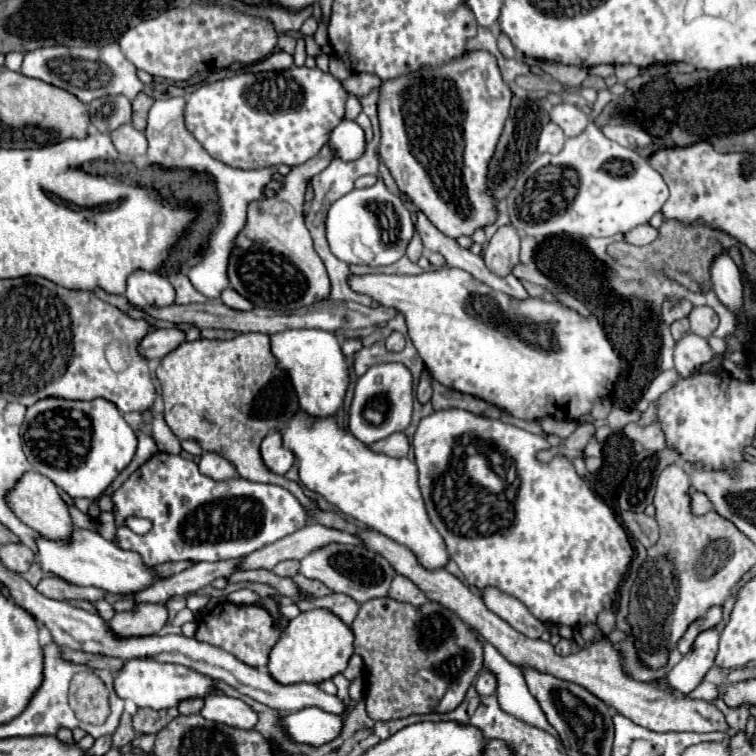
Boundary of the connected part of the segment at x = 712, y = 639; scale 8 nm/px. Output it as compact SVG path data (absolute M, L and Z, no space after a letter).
M718 628L704 630L696 636L692 650L686 656L682 656L682 660L666 674L668 684L674 692L688 694L702 682L704 674L714 664L718 652L718 640L720 640Z

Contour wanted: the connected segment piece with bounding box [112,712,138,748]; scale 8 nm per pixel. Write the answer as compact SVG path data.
M124 712L118 730L112 734L112 740L114 740L112 744L114 744L114 748L122 748L122 746L130 744L130 742L136 740L136 738L138 738L138 734L136 734L136 730L132 728L132 716Z

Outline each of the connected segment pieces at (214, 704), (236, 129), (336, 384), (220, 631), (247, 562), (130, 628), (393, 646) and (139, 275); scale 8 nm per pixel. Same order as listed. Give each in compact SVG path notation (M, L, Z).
M208 696L206 706L200 712L206 720L222 722L234 728L252 730L258 722L256 712L242 700L230 696Z
M292 66L278 72L238 74L226 80L204 84L192 92L186 100L186 126L210 156L226 162L228 166L244 170L280 164L298 166L314 158L328 142L328 132L332 132L332 128L344 120L346 98L348 92L344 90L342 82L320 68Z
M312 328L272 334L272 354L276 356L278 366L290 374L302 410L314 418L330 418L344 408L344 398L350 386L350 362L332 332Z
M232 602L218 604L208 616L202 618L196 630L196 640L208 642L212 646L218 646L230 654L234 654L238 660L242 660L248 666L254 668L266 668L268 656L272 646L278 642L280 632L274 626L272 616L262 606L238 606Z
M308 524L302 530L286 536L286 538L280 538L278 542L268 544L262 550L248 554L242 562L242 570L254 570L254 568L272 570L282 560L300 560L306 554L310 554L312 550L322 548L322 546L332 544L332 542L360 546L360 540L346 534L346 532L324 528L320 524Z
M136 604L128 612L118 612L110 620L110 628L118 636L150 636L164 628L168 620L166 604Z
M392 598L368 600L360 606L352 630L356 636L354 652L364 658L364 674L368 680L366 710L374 720L388 722L410 714L426 714L432 708L436 708L436 712L450 712L464 700L468 686L482 670L482 644L476 634L470 632L452 610L436 602L412 606Z
M136 270L128 278L126 298L136 306L170 306L174 304L176 290L166 276L158 272Z

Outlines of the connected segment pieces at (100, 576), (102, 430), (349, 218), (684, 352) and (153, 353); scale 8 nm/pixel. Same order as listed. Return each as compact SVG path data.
M76 528L70 542L54 542L48 538L38 540L38 556L42 570L54 572L56 576L72 582L76 586L96 586L106 592L120 592L120 594L134 594L150 588L160 574L154 572L152 566L144 564L142 556L130 550L122 550L116 544L104 540L100 534Z
M44 398L28 406L26 418L20 426L22 448L36 472L50 478L58 488L68 492L72 498L96 498L100 496L112 480L130 464L136 452L136 434L122 418L122 412L108 400L96 398L90 402L64 400L64 398Z
M378 178L378 182L370 188L354 188L352 192L336 200L330 206L326 218L326 238L330 250L346 264L390 266L406 254L412 232L414 224L410 220L410 212L398 196L386 190L382 178Z
M686 332L674 346L674 364L680 376L690 376L692 372L700 370L702 364L710 362L714 356L712 348L708 346L706 338L696 336L694 332Z
M156 328L152 330L140 346L140 352L146 358L162 358L174 348L178 348L182 342L186 342L186 332L180 328Z

